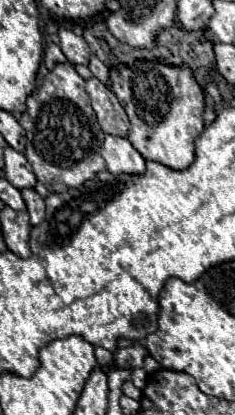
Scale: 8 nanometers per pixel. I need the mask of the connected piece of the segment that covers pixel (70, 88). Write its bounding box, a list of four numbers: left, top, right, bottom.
[18,64,104,192]

